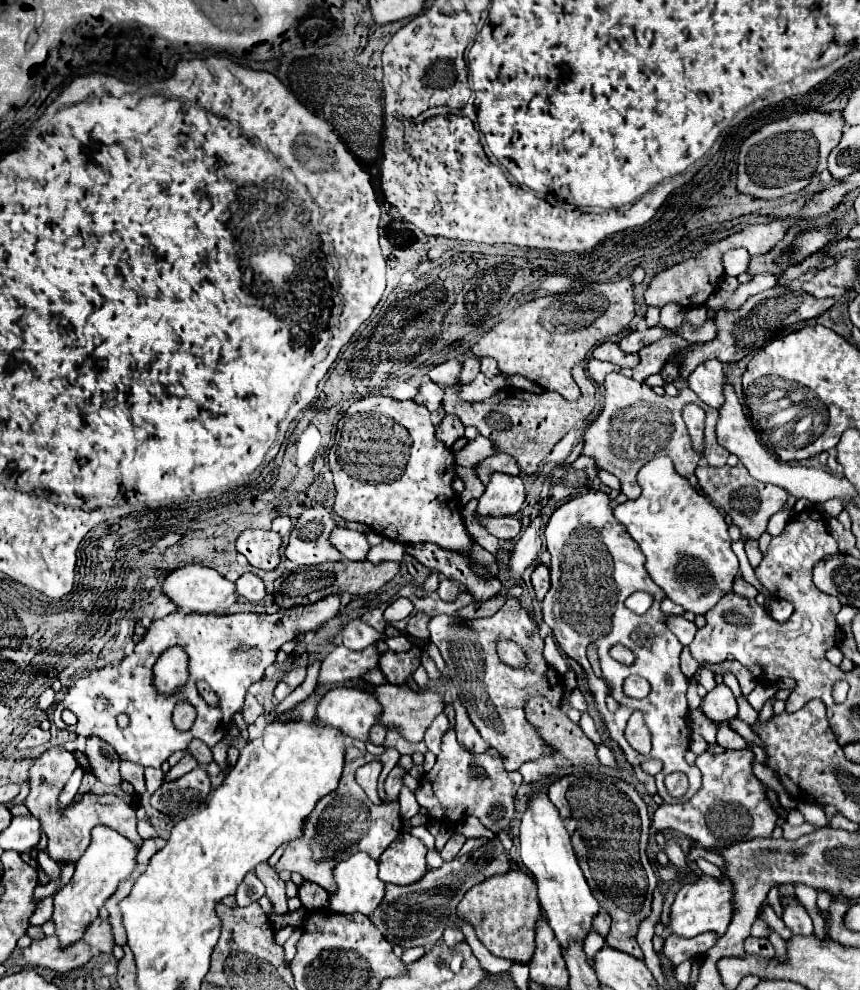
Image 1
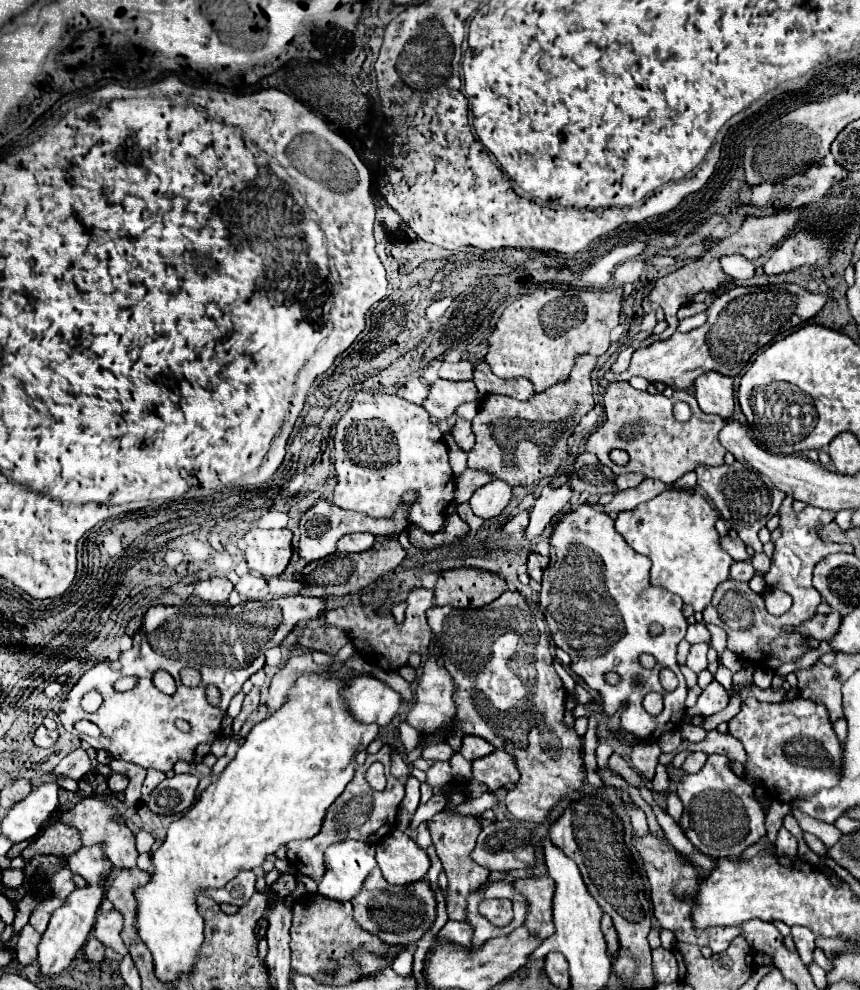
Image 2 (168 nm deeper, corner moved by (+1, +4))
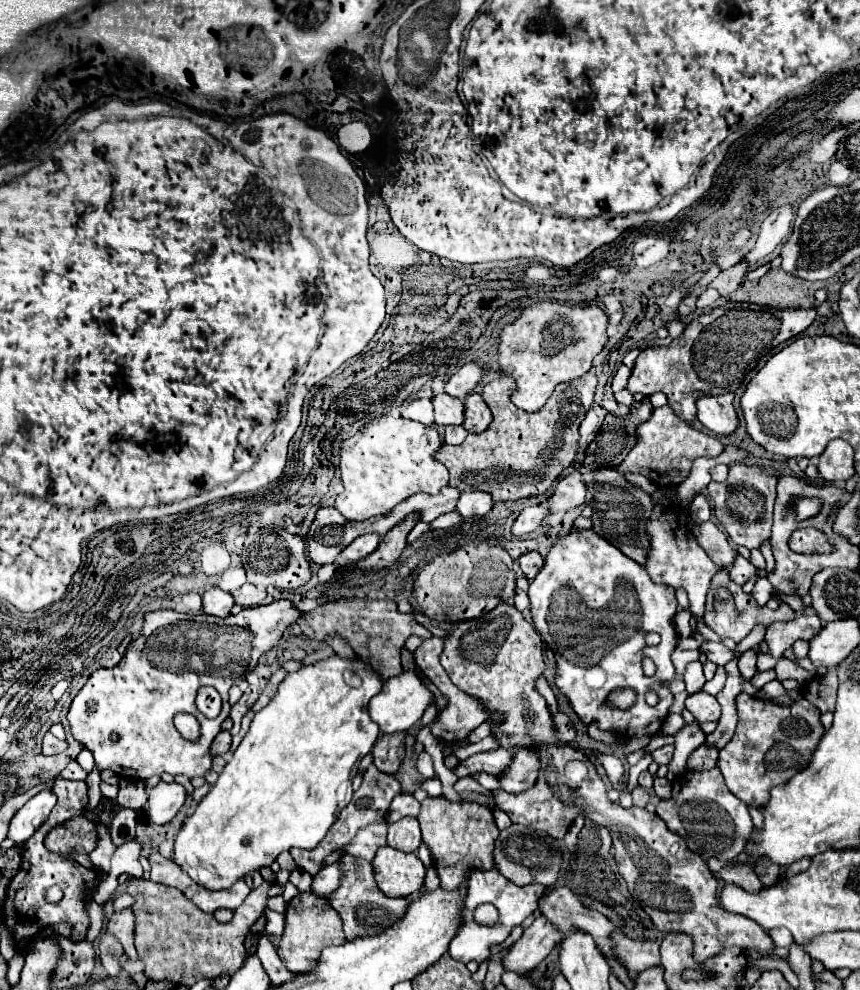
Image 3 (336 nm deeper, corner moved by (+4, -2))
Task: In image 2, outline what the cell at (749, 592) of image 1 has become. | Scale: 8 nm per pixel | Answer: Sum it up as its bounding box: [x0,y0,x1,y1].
[730,560,754,582]

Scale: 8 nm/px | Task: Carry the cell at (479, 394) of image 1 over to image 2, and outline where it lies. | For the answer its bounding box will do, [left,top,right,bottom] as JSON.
[424,380,478,420]

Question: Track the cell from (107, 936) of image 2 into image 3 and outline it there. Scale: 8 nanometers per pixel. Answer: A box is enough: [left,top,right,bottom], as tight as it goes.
[103,908,137,960]

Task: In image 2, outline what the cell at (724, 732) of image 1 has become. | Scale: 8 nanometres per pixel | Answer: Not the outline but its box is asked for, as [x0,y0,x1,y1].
[680,724,704,742]

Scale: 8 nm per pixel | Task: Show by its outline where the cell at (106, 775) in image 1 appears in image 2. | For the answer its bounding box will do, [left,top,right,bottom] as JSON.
[108,774,128,794]

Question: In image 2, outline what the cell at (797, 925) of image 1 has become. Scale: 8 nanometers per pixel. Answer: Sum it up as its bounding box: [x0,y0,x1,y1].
[792,926,816,966]

